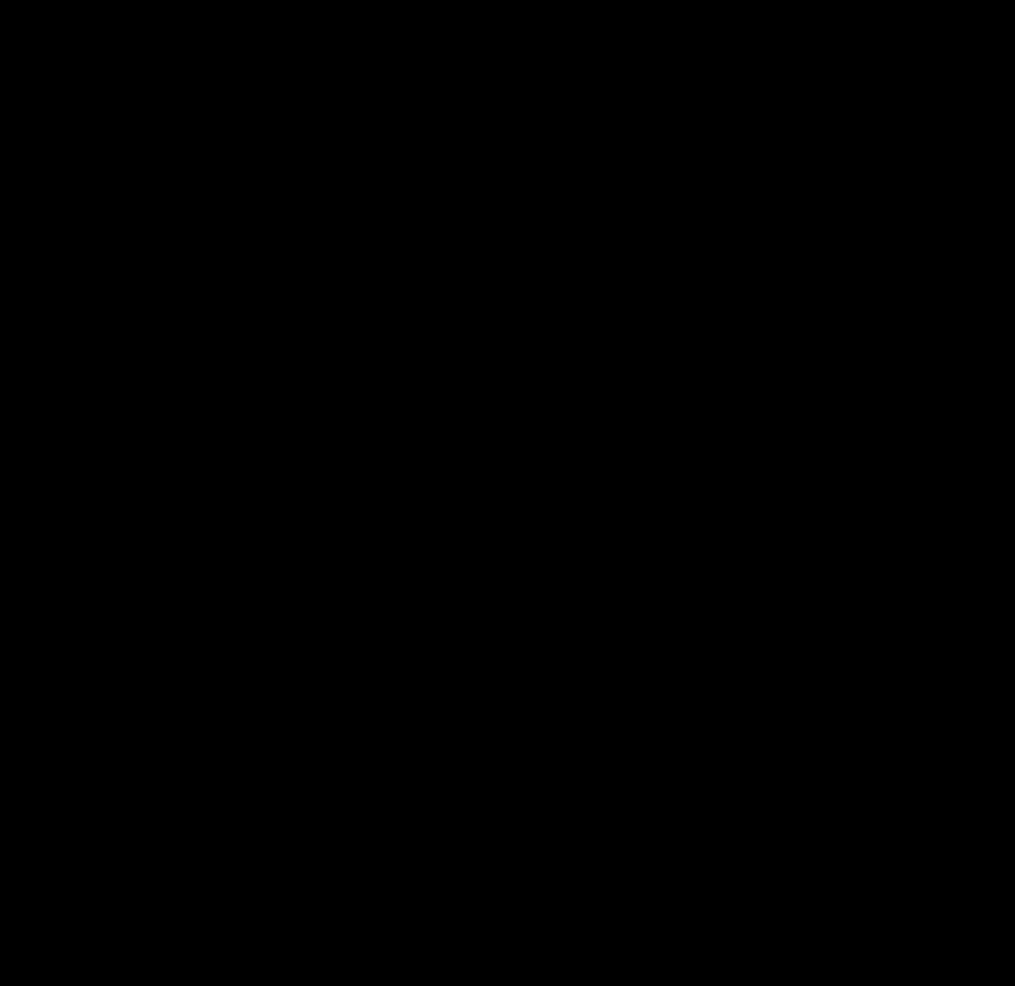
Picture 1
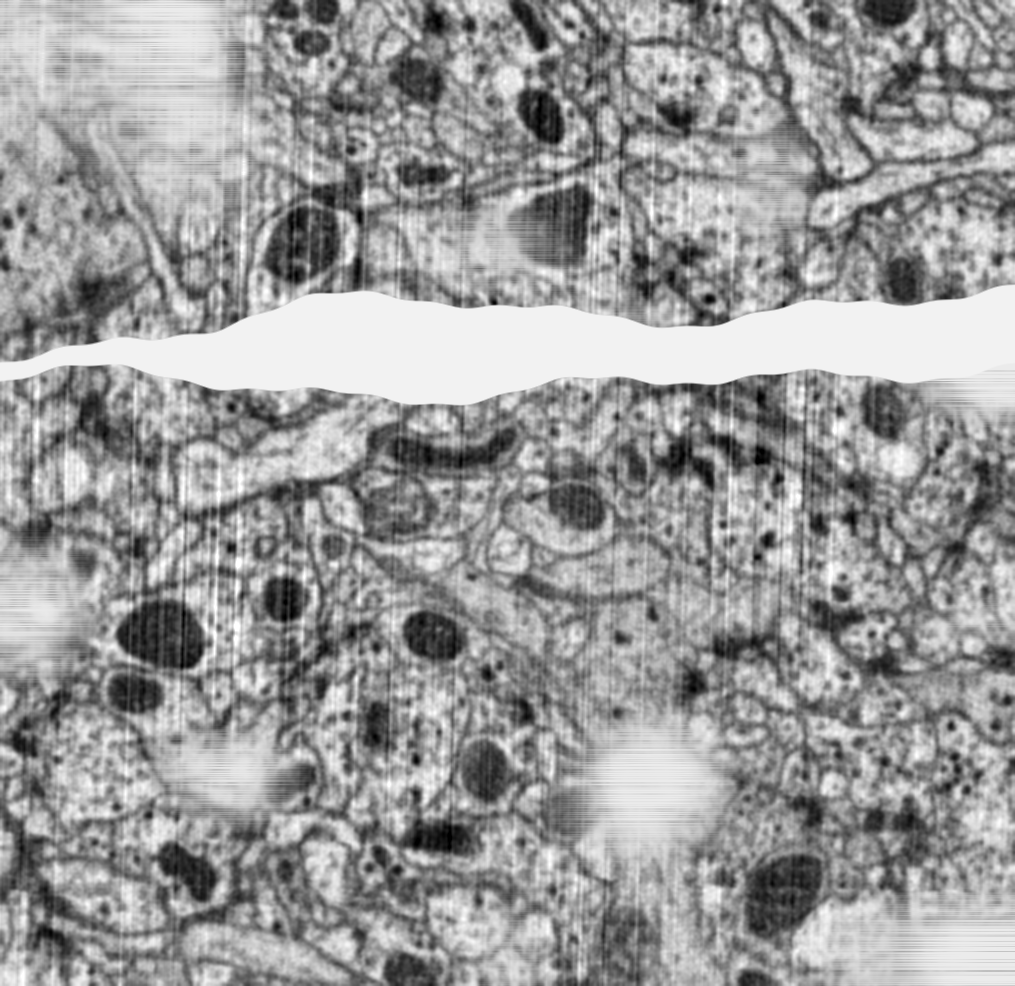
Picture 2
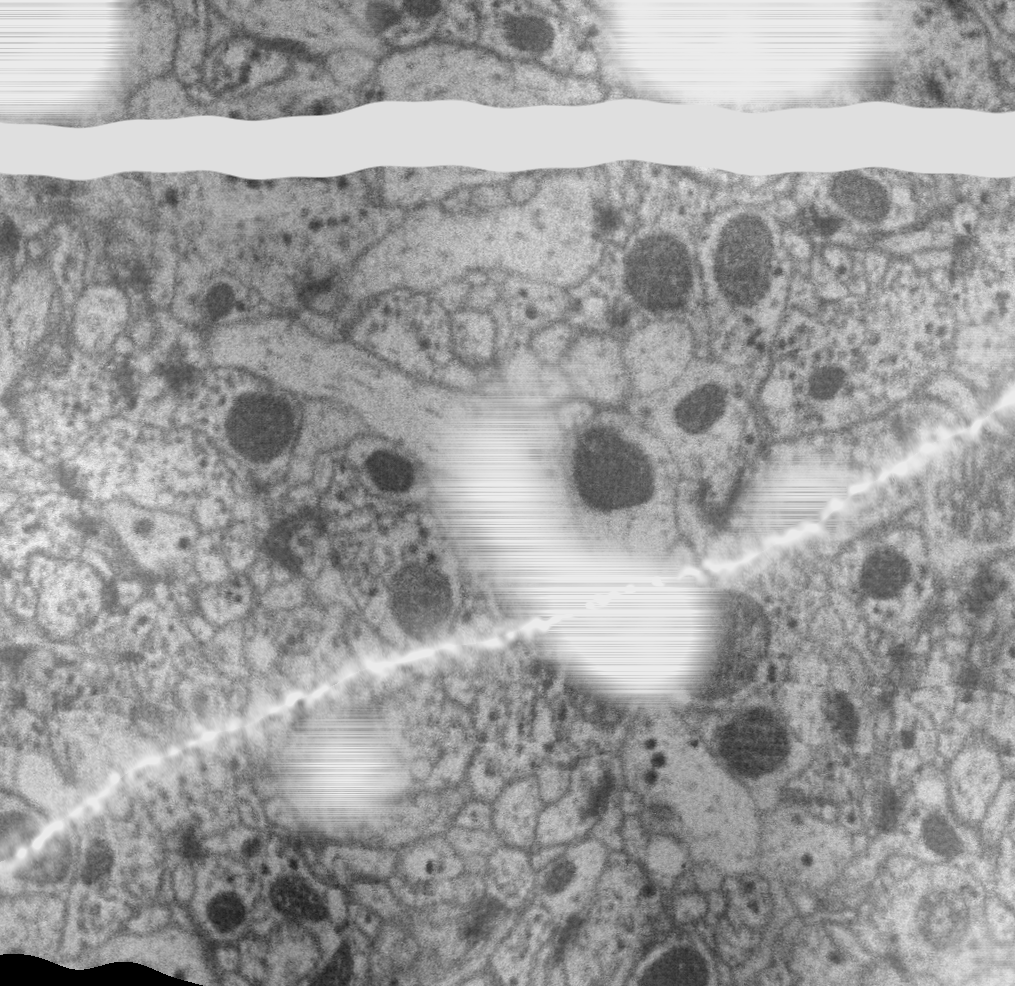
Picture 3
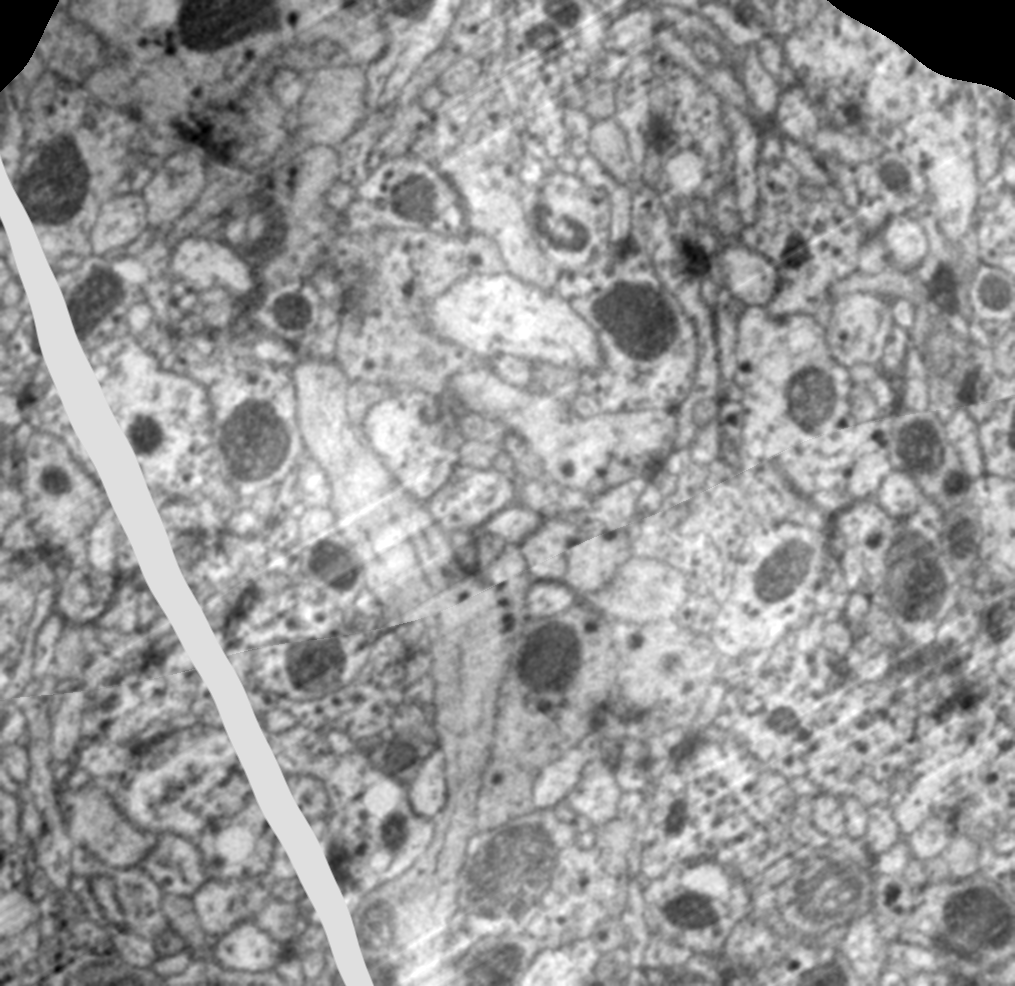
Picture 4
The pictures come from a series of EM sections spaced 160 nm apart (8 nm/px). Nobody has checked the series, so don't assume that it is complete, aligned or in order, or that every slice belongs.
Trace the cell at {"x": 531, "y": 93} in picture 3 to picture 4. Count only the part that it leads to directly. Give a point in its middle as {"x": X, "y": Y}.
{"x": 504, "y": 315}

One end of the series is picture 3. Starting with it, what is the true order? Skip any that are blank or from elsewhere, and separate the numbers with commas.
3, 4, 2

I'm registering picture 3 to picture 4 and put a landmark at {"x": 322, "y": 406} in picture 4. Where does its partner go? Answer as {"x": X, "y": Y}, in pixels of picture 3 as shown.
{"x": 293, "y": 358}

